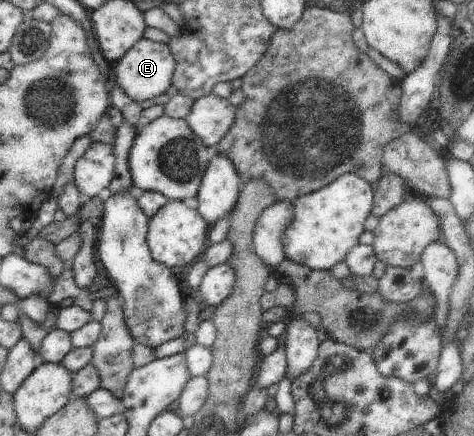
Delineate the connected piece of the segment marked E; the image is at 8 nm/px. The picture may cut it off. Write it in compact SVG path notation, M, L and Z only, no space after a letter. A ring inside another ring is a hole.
M142 38L117 63L114 68L115 79L118 87L121 87L127 97L141 104L148 99L159 97L159 95L165 94L169 90L172 85L175 67L174 56L167 44Z

